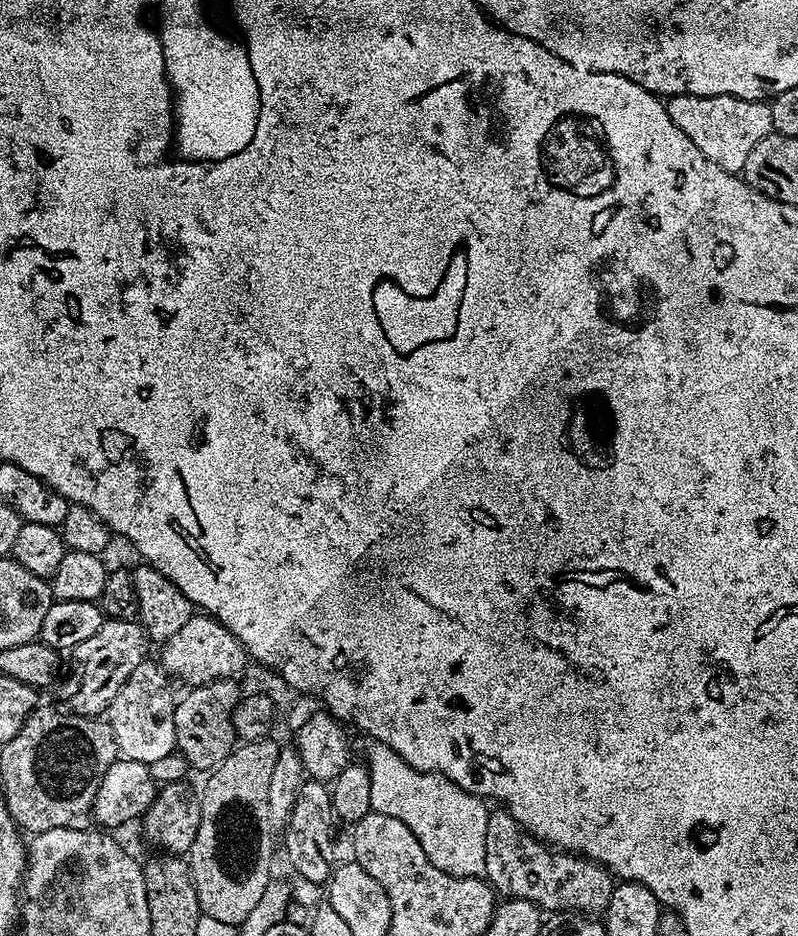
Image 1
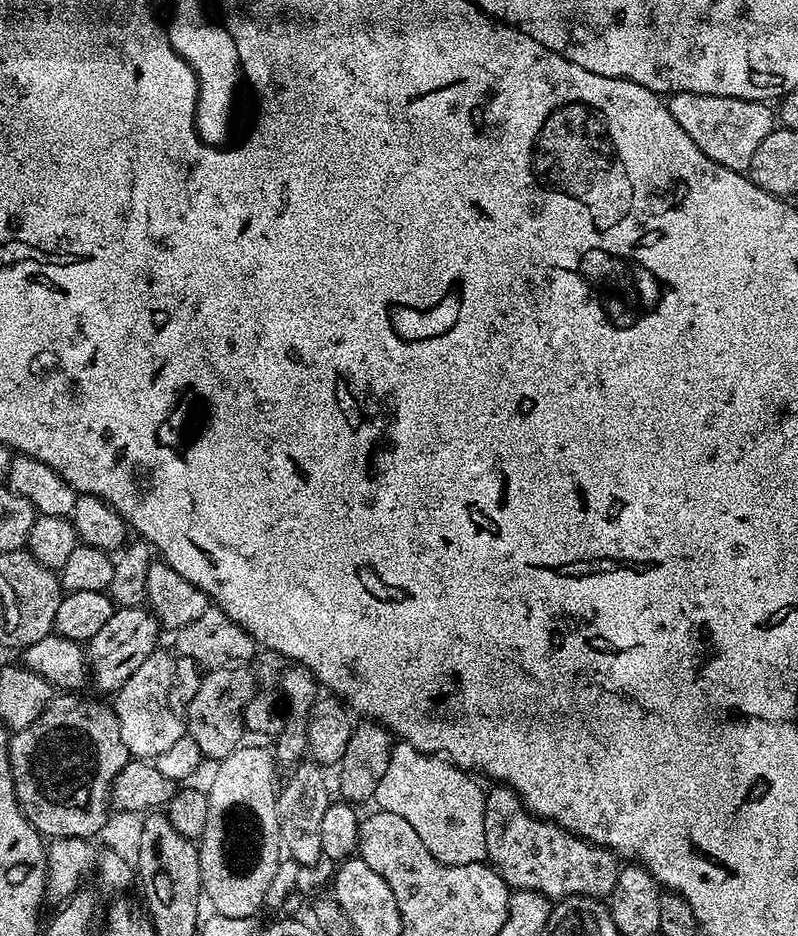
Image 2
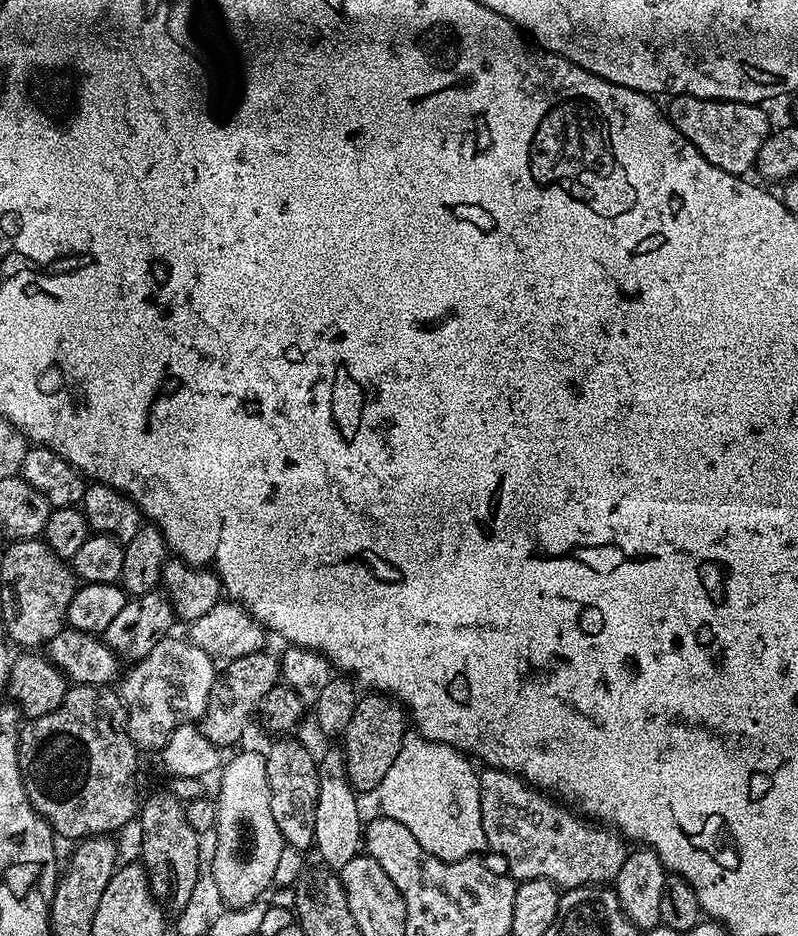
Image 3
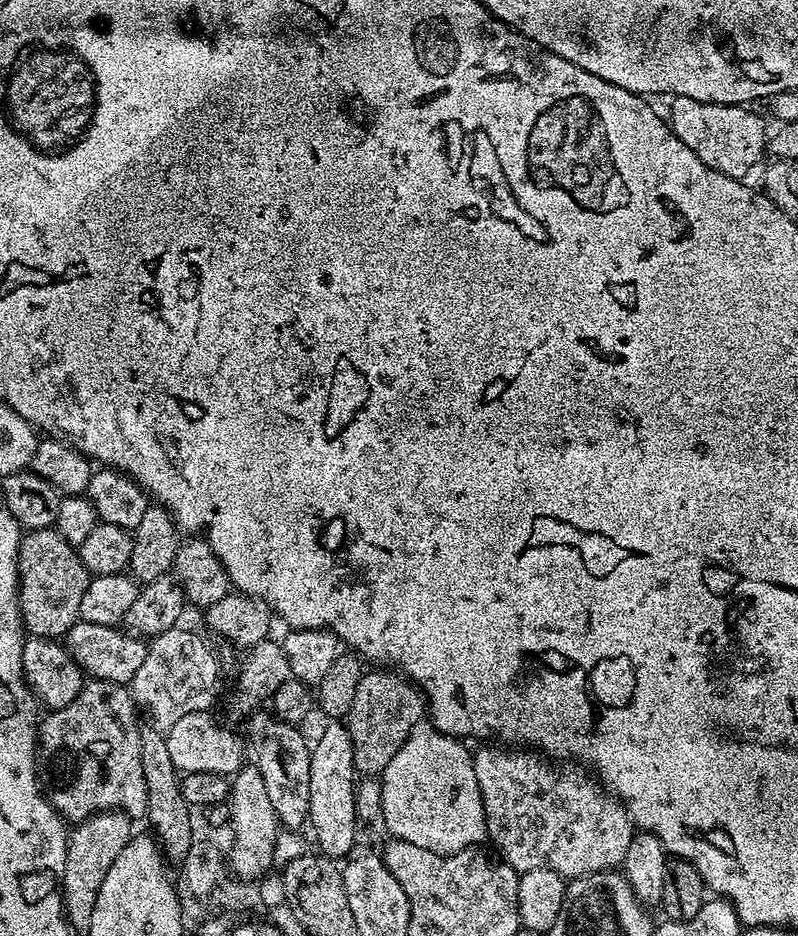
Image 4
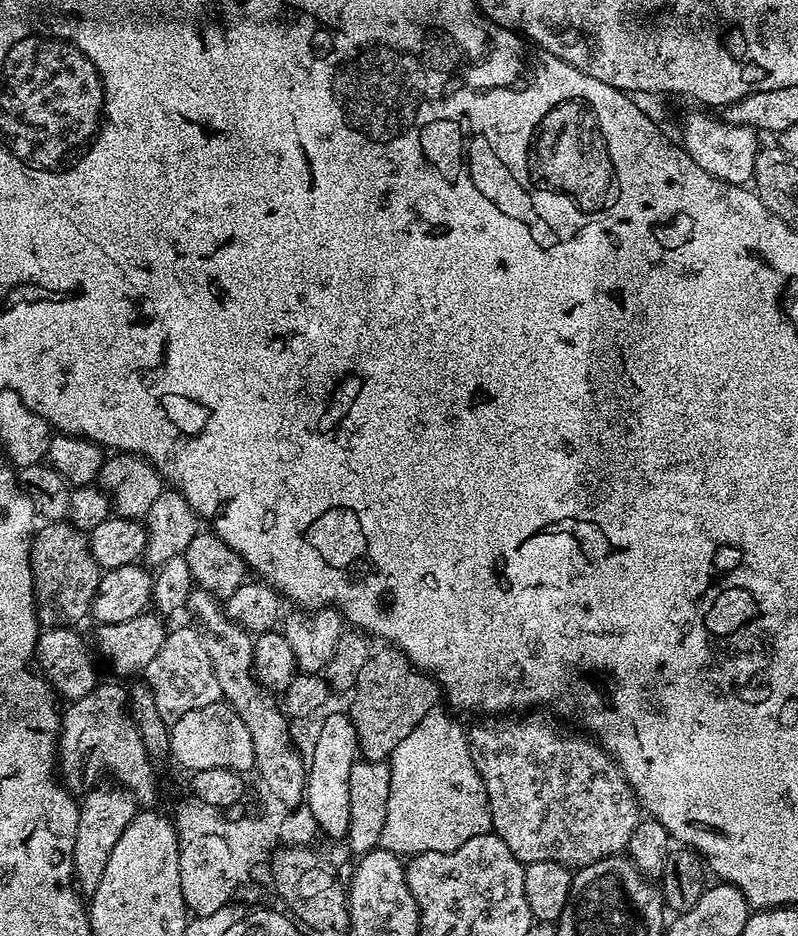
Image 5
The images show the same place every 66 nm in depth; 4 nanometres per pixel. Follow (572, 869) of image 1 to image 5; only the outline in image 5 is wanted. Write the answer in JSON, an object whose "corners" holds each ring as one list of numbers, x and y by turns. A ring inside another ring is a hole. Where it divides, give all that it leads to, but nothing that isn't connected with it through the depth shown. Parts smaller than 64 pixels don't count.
{"corners":[[496,718,493,719,496,720,493,724,480,724,477,728,472,729,469,727,466,732,470,758,482,778,484,789,488,795,488,809,492,815,492,832,498,838,502,838,502,842,506,842,506,846,510,846,510,854,514,854,514,858,518,858,521,864,525,866,534,862,583,866,605,860,608,856,621,855,628,847,630,836,634,832,636,824,642,820,642,809,632,792,631,786,624,779,624,775,620,773,616,761,600,747,599,743,593,742,591,739,579,740,576,736,559,736,548,724,539,724,536,720,520,719,524,718]]}

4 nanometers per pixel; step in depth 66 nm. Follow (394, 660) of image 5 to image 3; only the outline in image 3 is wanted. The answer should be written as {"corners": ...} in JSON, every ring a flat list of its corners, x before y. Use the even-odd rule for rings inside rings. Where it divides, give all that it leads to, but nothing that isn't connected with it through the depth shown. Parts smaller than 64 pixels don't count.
{"corners":[[364,694,357,699,350,726,342,734,345,774,357,793,375,793,394,766,406,735,404,720,406,724,405,709,387,694]]}

